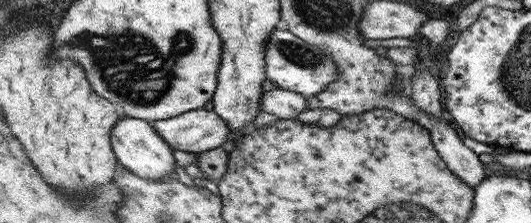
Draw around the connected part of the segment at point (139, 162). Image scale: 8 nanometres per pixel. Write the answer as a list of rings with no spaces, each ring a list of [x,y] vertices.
[[[140,117],[121,118],[113,130],[113,147],[121,164],[141,177],[155,181],[176,177],[175,148],[159,133],[153,123]]]

